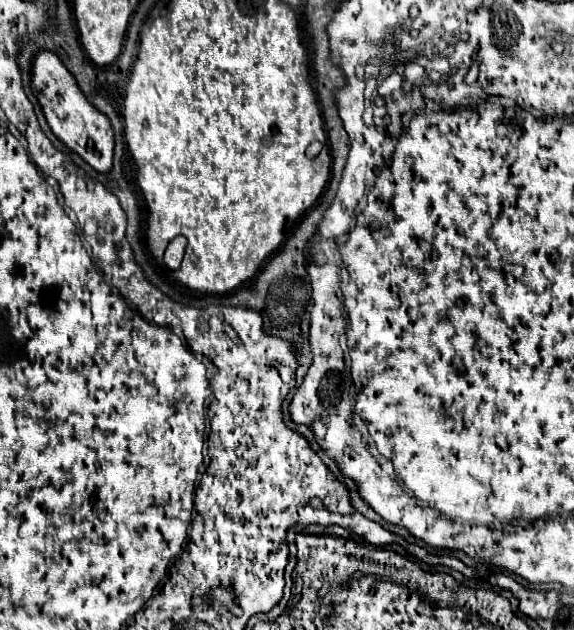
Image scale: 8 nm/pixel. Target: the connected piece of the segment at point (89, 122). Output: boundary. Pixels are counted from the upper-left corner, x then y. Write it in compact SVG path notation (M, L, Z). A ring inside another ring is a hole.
M38 52L34 58L32 68L32 88L38 96L38 102L44 110L44 116L58 140L62 140L72 152L76 152L84 162L88 162L96 172L108 174L112 170L112 156L114 156L114 130L106 114L96 110L86 96L82 94L80 86L76 84L74 76L64 68L52 52Z

